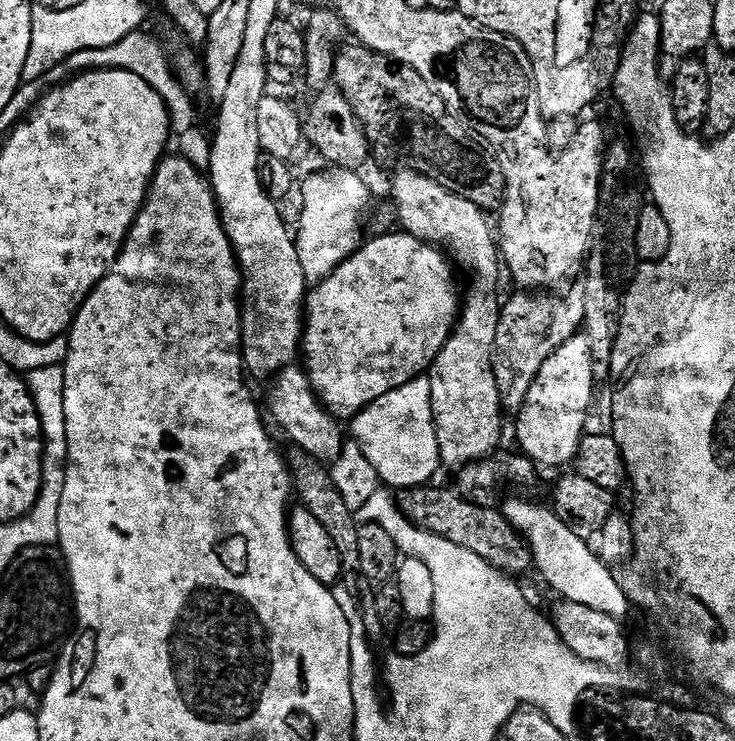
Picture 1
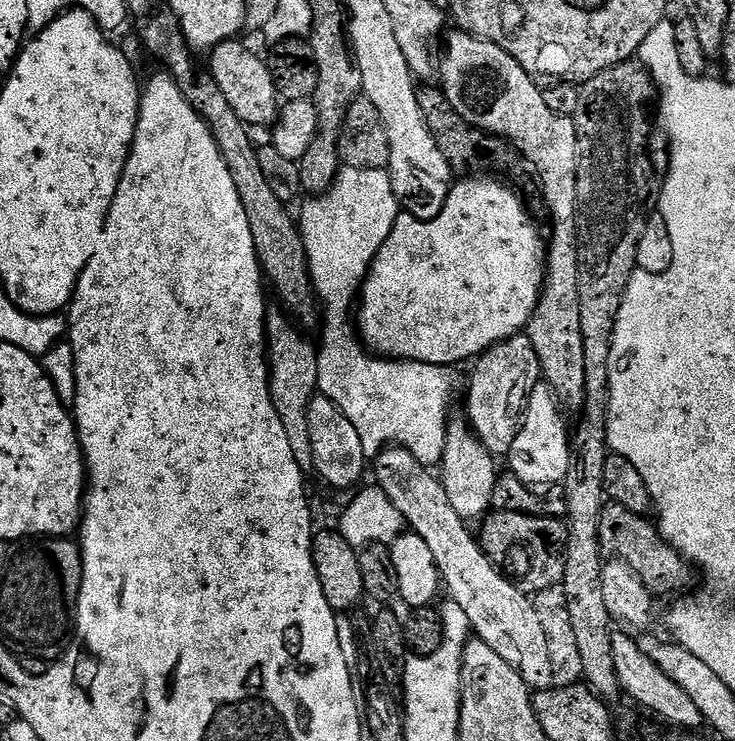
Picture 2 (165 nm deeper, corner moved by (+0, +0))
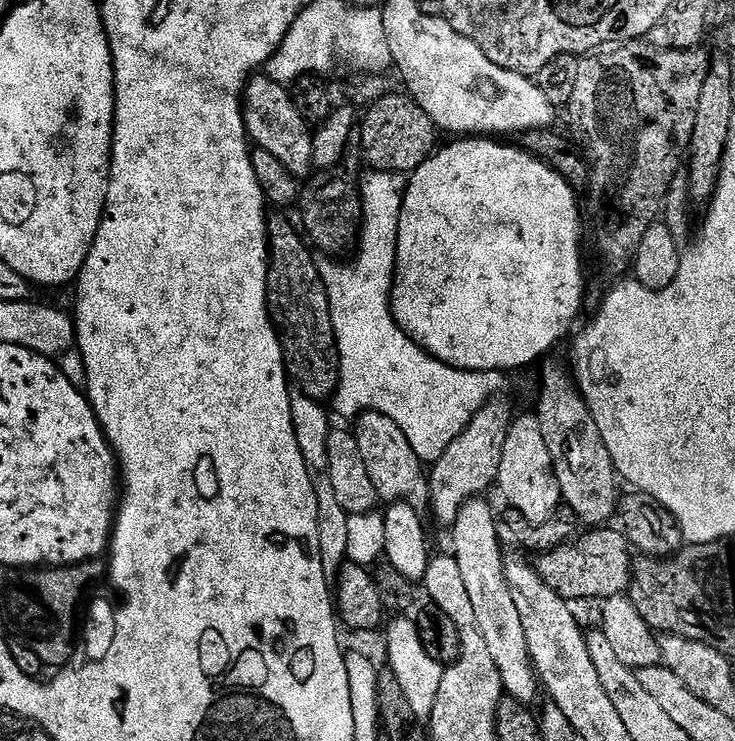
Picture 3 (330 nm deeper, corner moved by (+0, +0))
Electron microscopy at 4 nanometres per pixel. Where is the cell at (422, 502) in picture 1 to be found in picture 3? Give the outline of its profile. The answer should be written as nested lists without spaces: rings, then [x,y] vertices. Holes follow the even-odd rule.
[[[596,526],[585,532],[588,533],[584,537],[581,535],[554,550],[539,553],[534,560],[536,573],[550,590],[569,602],[603,602],[612,596],[625,595],[632,583],[634,552],[623,531],[616,526]]]

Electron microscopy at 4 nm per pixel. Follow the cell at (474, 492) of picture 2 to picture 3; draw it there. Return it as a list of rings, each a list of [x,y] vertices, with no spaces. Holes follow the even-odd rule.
[[[484,498],[468,500],[466,506],[458,510],[458,518],[450,529],[450,552],[458,562],[458,570],[462,570],[462,582],[466,582],[466,591],[470,593],[470,603],[474,606],[474,615],[478,617],[478,628],[482,630],[486,644],[490,646],[490,654],[502,674],[505,693],[523,704],[531,705],[536,696],[536,688],[538,692],[538,677],[532,666],[530,650],[526,646],[526,630],[522,630],[522,618],[518,618],[518,610],[514,607],[514,598],[506,582],[506,556],[500,550],[498,516],[492,513],[486,501]]]

